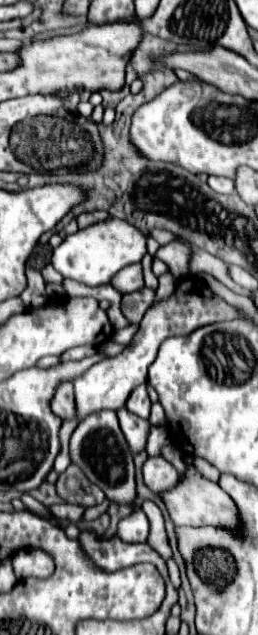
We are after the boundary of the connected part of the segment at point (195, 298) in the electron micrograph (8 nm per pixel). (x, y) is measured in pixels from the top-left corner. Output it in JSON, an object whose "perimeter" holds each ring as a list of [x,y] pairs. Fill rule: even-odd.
{"perimeter":[[[196,275],[180,279],[178,285],[176,285],[176,291],[166,301],[162,301],[162,303],[148,309],[148,313],[140,321],[140,329],[134,335],[132,343],[120,355],[108,357],[106,361],[100,361],[100,363],[92,365],[86,373],[82,373],[80,377],[76,377],[72,381],[74,383],[74,395],[76,395],[76,417],[74,419],[64,419],[64,423],[62,423],[60,453],[54,461],[54,471],[62,473],[70,465],[68,441],[70,441],[72,431],[78,427],[78,423],[82,419],[86,419],[88,415],[92,415],[96,411],[104,411],[104,409],[116,411],[116,409],[120,409],[126,403],[132,389],[146,381],[148,367],[156,359],[158,347],[162,345],[164,339],[168,339],[172,335],[188,335],[188,333],[192,333],[194,329],[198,329],[202,325],[228,321],[228,319],[236,319],[236,309],[232,305],[228,305],[224,299],[220,299],[218,295],[214,295],[204,281],[200,281],[200,293],[198,293]]]}

